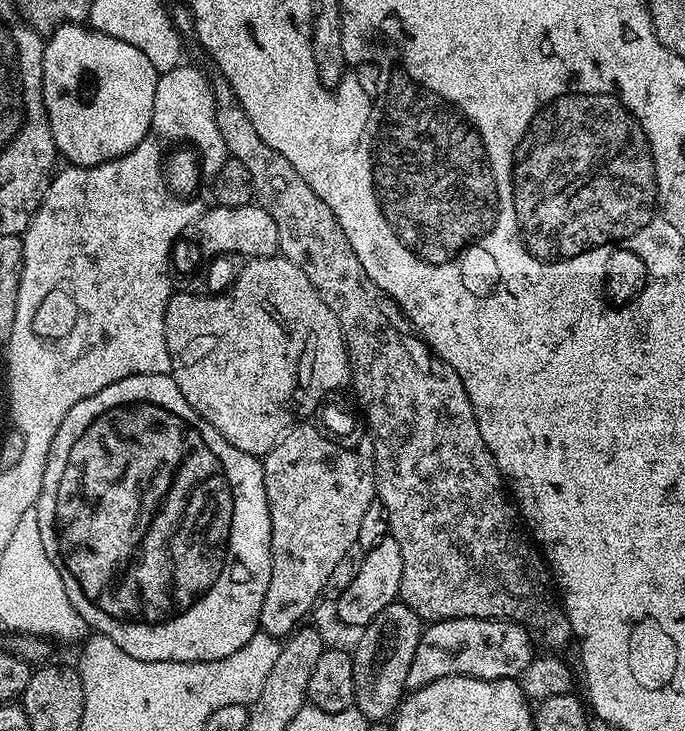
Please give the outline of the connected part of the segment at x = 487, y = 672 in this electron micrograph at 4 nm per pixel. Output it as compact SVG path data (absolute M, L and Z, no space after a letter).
M454 618L429 623L420 633L410 674L406 674L406 689L424 688L430 682L447 676L473 676L479 680L511 680L518 678L534 659L533 633L512 620L479 620Z

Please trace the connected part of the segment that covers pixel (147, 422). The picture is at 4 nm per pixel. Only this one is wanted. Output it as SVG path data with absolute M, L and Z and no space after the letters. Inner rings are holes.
M159 372L158 374L142 374L141 376L122 378L110 386L98 390L98 394L78 402L78 406L74 406L74 410L70 410L70 414L66 414L66 418L62 418L62 426L58 426L58 434L54 434L54 446L50 446L50 454L46 462L46 474L42 478L40 499L37 500L34 511L38 514L38 530L42 530L46 554L50 554L50 562L54 562L54 566L62 578L62 586L66 586L66 594L70 598L74 610L78 610L78 614L82 614L82 618L93 633L110 638L110 642L122 646L122 650L126 650L126 654L130 654L139 660L179 660L180 662L221 660L230 654L234 654L242 646L246 646L246 642L250 642L250 638L258 630L262 602L266 598L266 586L270 586L270 570L272 569L272 551L270 550L272 531L270 530L268 499L264 489L263 463L257 457L230 446L226 442L226 438L222 438L218 434L218 430L214 430L210 426L210 422L203 420L186 402L186 398L180 396L178 386L171 375Z

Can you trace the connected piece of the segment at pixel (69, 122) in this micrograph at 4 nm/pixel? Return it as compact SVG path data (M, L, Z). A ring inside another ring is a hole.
M83 23L63 24L56 29L44 46L44 105L57 153L63 159L65 156L69 165L93 168L124 156L149 139L157 77L154 66L150 66L150 58L146 58L142 50L134 50L130 42L110 38Z

